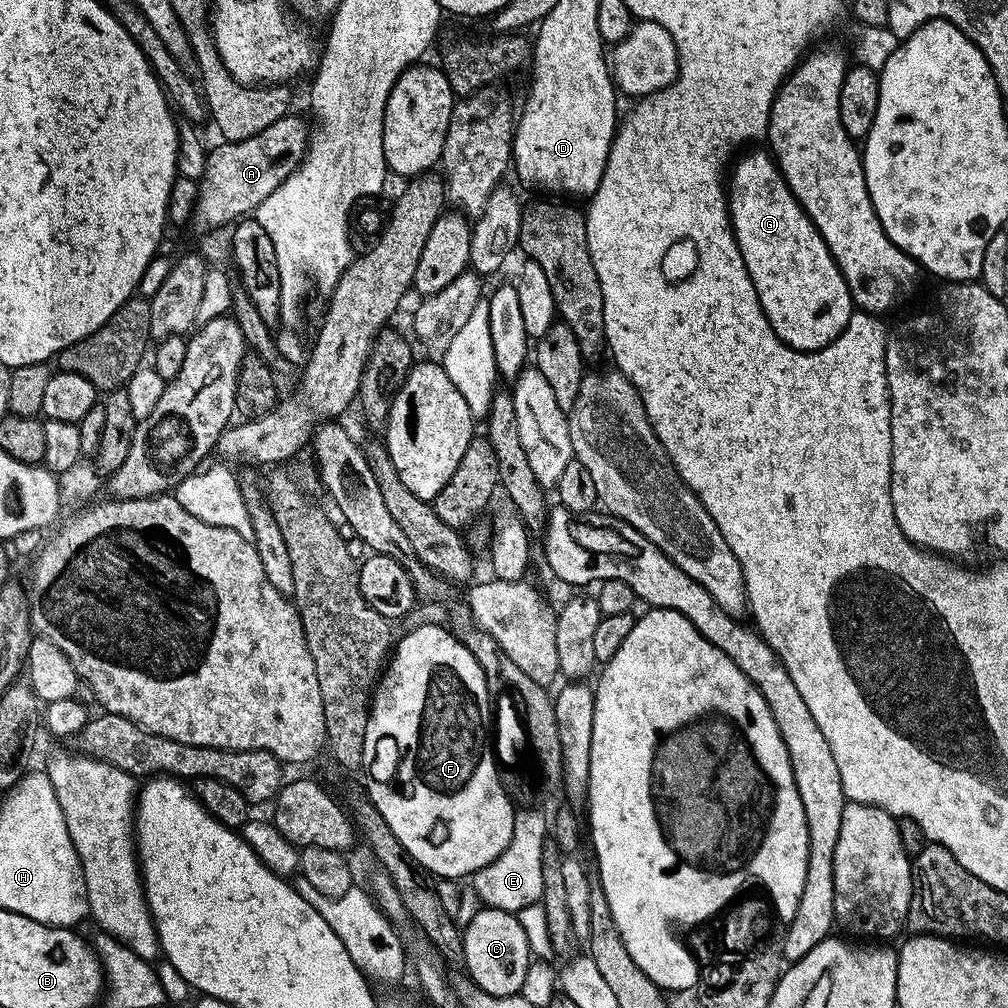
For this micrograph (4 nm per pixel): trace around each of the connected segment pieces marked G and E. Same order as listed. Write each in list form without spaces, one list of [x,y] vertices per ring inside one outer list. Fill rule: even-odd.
[[[767,151],[747,152],[743,153],[745,156],[740,161],[737,159],[731,165],[730,179],[726,184],[728,217],[732,220],[731,229],[738,242],[742,262],[746,262],[750,282],[754,282],[754,290],[758,290],[758,302],[780,341],[799,352],[821,351],[833,344],[853,323],[854,305],[846,278],[834,262],[822,234],[794,198],[779,164]]]
[[[517,811],[510,846],[506,846],[506,850],[502,850],[497,860],[481,868],[478,873],[480,896],[487,907],[516,914],[523,907],[543,901],[546,875],[543,868],[543,850],[547,836],[550,836],[550,824],[546,816],[544,820],[540,812]]]

